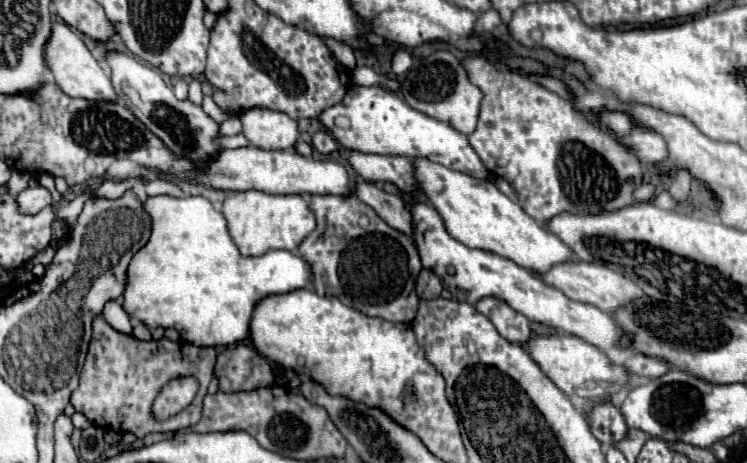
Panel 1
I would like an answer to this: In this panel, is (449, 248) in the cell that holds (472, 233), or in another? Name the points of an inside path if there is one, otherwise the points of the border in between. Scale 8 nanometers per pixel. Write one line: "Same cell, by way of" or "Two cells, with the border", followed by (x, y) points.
Two cells, with the border (430, 204), (444, 221), (444, 226), (452, 238), (459, 240), (470, 248), (494, 252), (494, 254), (508, 258), (508, 260), (518, 264)

